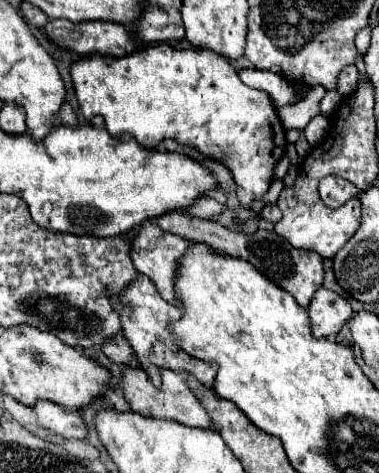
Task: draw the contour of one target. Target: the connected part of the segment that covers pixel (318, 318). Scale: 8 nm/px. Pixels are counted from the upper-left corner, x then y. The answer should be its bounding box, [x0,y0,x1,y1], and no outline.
[308,288,354,338]

